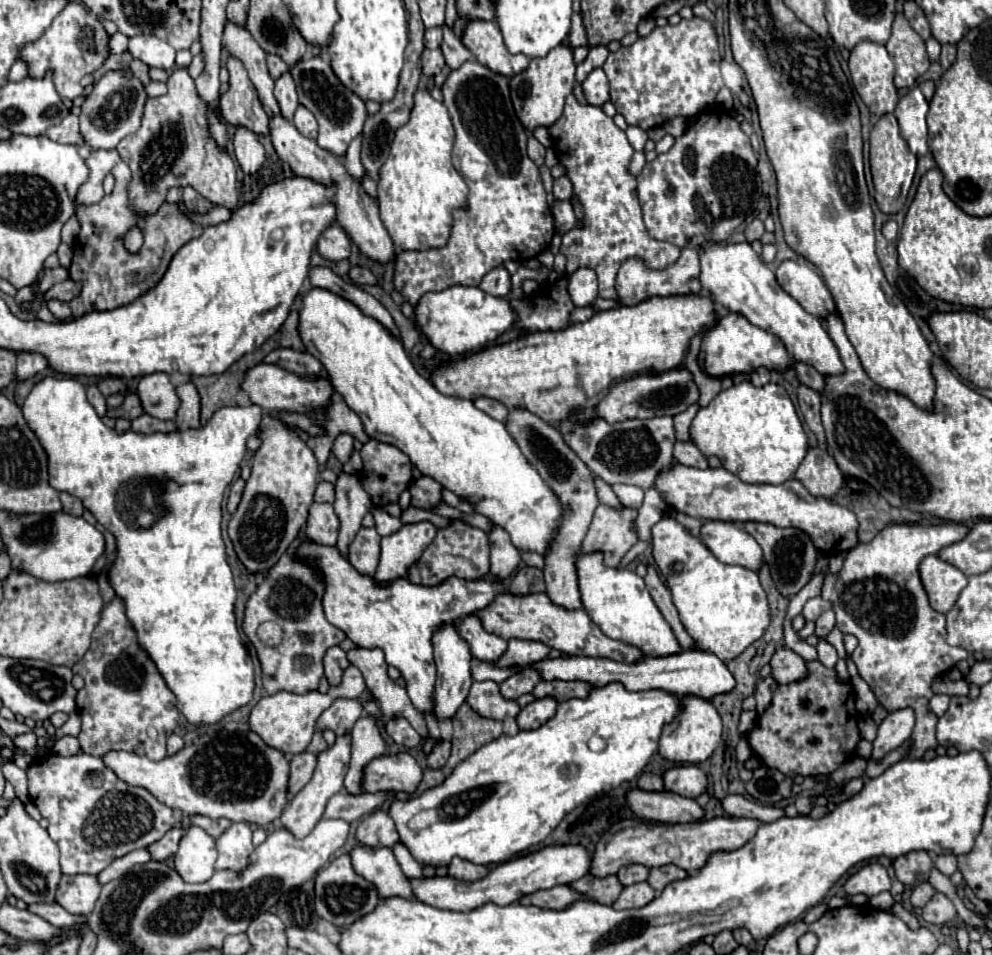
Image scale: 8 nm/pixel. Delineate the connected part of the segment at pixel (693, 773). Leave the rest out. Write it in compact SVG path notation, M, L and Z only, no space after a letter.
M676 765L664 773L664 789L696 799L706 791L708 779L698 765Z

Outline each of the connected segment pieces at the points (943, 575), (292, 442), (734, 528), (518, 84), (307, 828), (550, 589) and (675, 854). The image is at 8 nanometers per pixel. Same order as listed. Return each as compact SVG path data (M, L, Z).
M930 555L922 559L920 577L932 609L940 613L948 613L954 607L960 591L968 583L968 577L960 569L946 563L938 555Z
M264 415L260 429L262 445L254 453L252 475L246 481L242 501L228 523L228 537L248 573L270 571L282 553L286 553L294 537L306 525L318 477L318 463L312 449L294 431L268 415Z
M706 521L700 537L722 563L740 565L756 573L764 565L760 545L738 523Z
M558 45L546 57L532 59L526 71L510 79L510 97L516 117L522 121L522 125L528 131L534 131L536 127L548 129L550 125L554 125L554 121L562 117L564 99L572 93L572 87L576 83L574 71L576 71L576 63L572 59L572 49L566 45Z
M344 733L344 735L336 737L332 747L328 747L326 751L322 751L318 755L318 765L316 765L316 771L314 771L310 783L298 791L298 795L288 803L288 807L284 809L284 813L280 817L282 827L288 829L294 837L298 837L298 839L306 837L314 829L314 825L320 821L328 799L334 793L340 793L344 789L344 775L350 767L350 749L352 749L352 737L350 737L350 733Z
M514 409L510 411L506 429L516 439L522 453L528 457L528 461L538 469L542 479L554 489L554 493L560 497L562 505L566 507L566 515L562 517L560 529L554 537L554 543L550 545L548 555L544 557L544 581L546 581L546 595L554 605L562 605L564 609L580 609L580 593L578 593L578 577L576 577L576 555L582 545L582 539L592 523L594 511L600 505L598 495L594 493L594 475L586 465L580 461L580 457L564 443L562 435L556 431L552 423L542 421L538 415L532 415L530 411Z
M716 817L700 823L686 825L664 825L648 823L636 819L624 819L612 825L596 843L596 849L590 857L590 875L606 877L618 873L620 867L642 863L646 867L662 867L668 863L678 865L680 869L692 873L706 865L708 857L716 851L734 851L740 849L748 839L754 837L756 829L762 823L756 819L736 819L736 817Z

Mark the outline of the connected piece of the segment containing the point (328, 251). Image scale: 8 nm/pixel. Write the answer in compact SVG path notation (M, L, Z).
M334 223L318 239L318 253L330 261L342 261L350 257L350 239L346 231Z

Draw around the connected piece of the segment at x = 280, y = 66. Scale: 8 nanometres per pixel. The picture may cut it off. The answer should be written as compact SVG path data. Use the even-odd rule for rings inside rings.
M268 53L266 55L266 61L268 61L268 69L270 69L270 75L274 77L274 79L278 79L284 71L288 71L288 65L278 57L278 55L272 55L272 53Z

